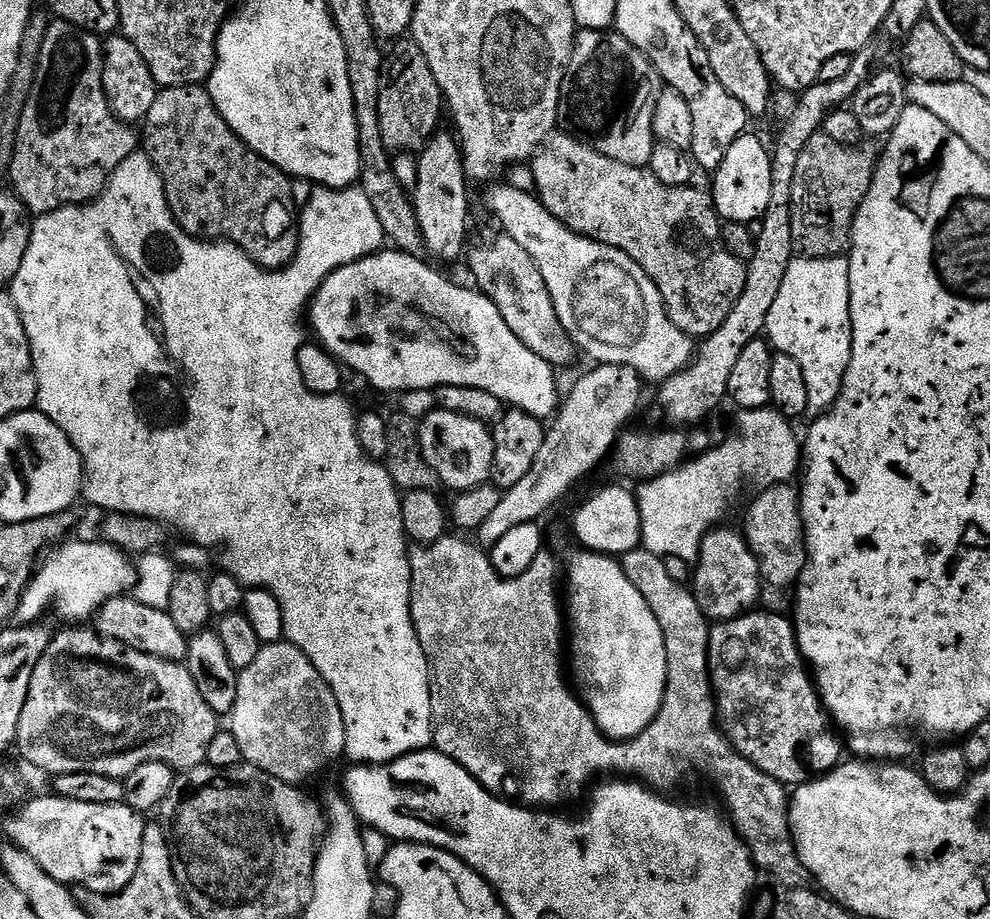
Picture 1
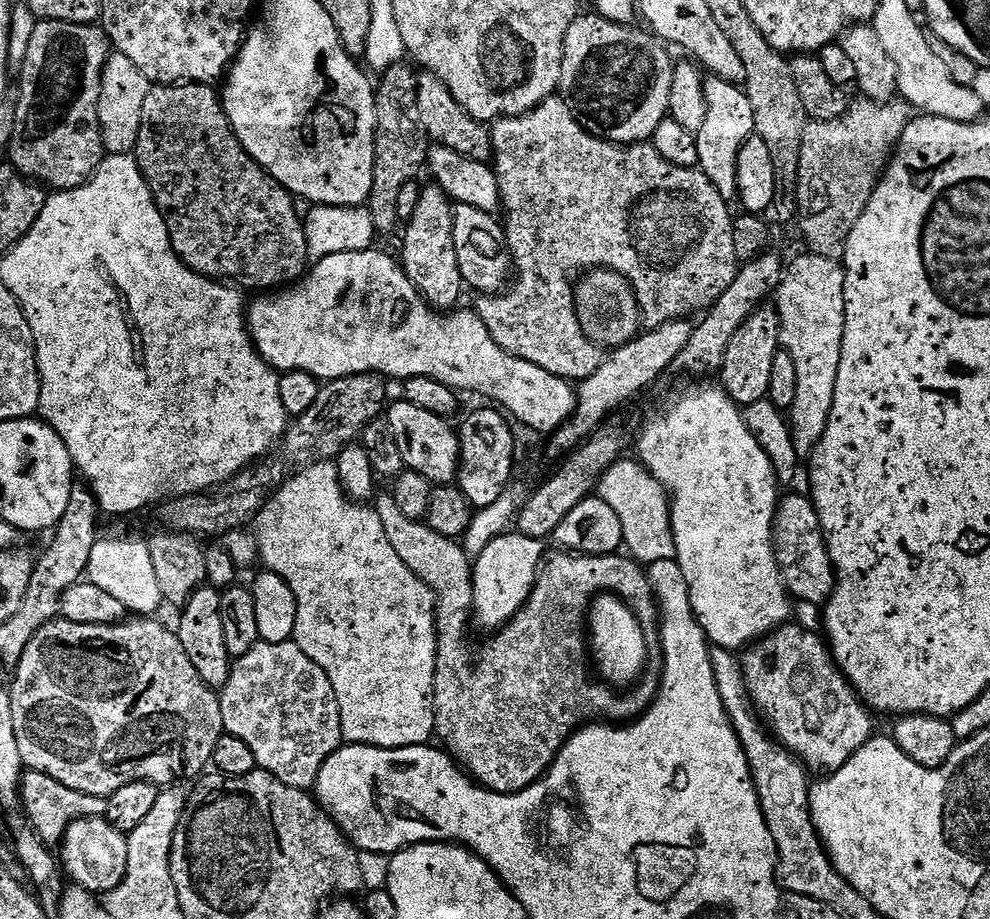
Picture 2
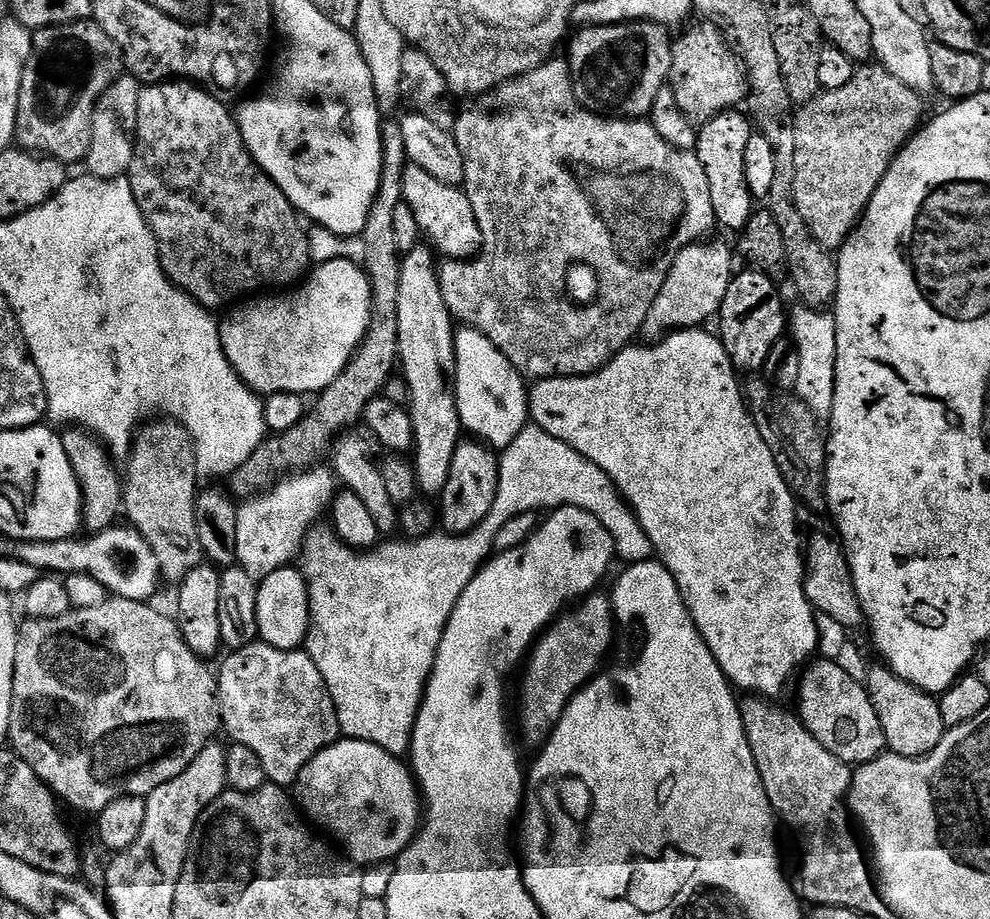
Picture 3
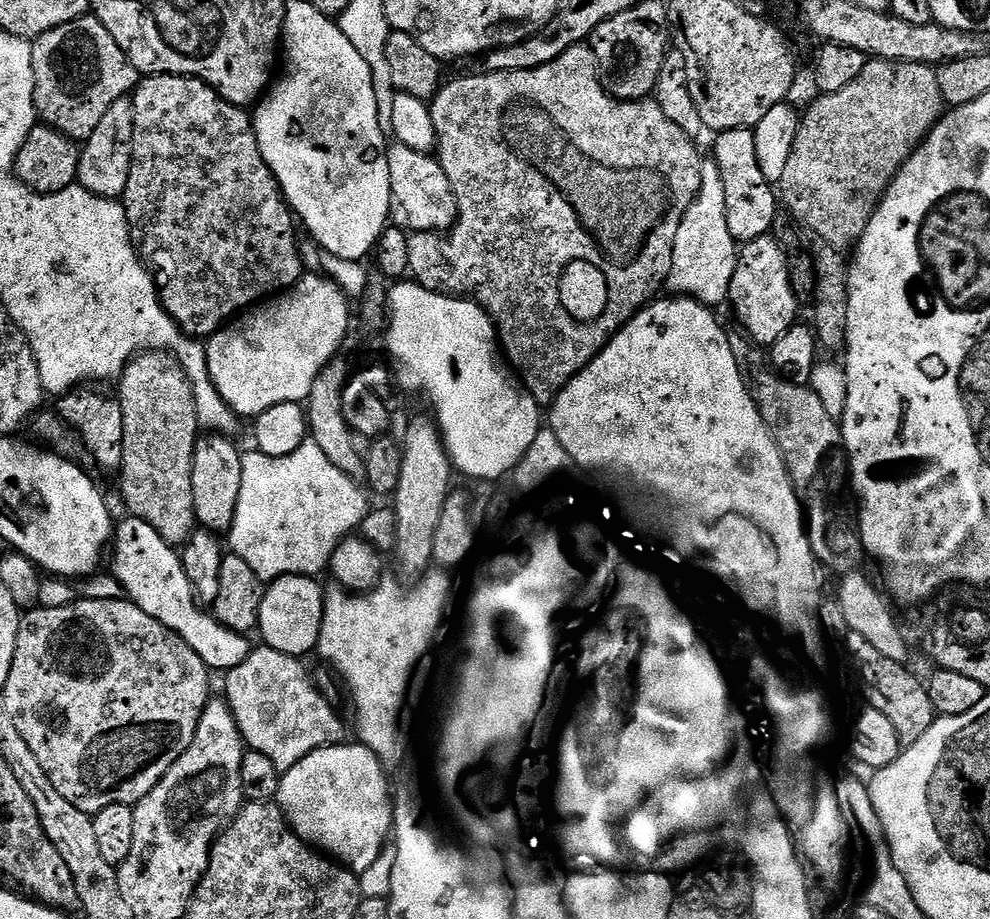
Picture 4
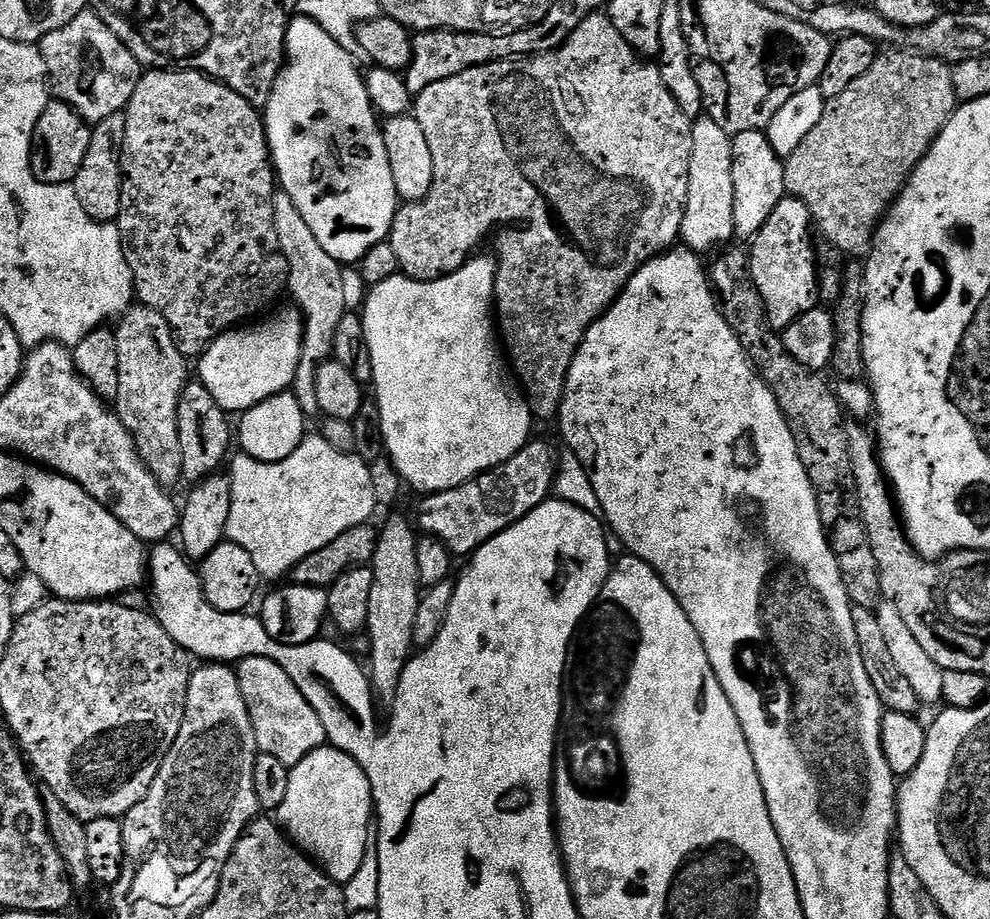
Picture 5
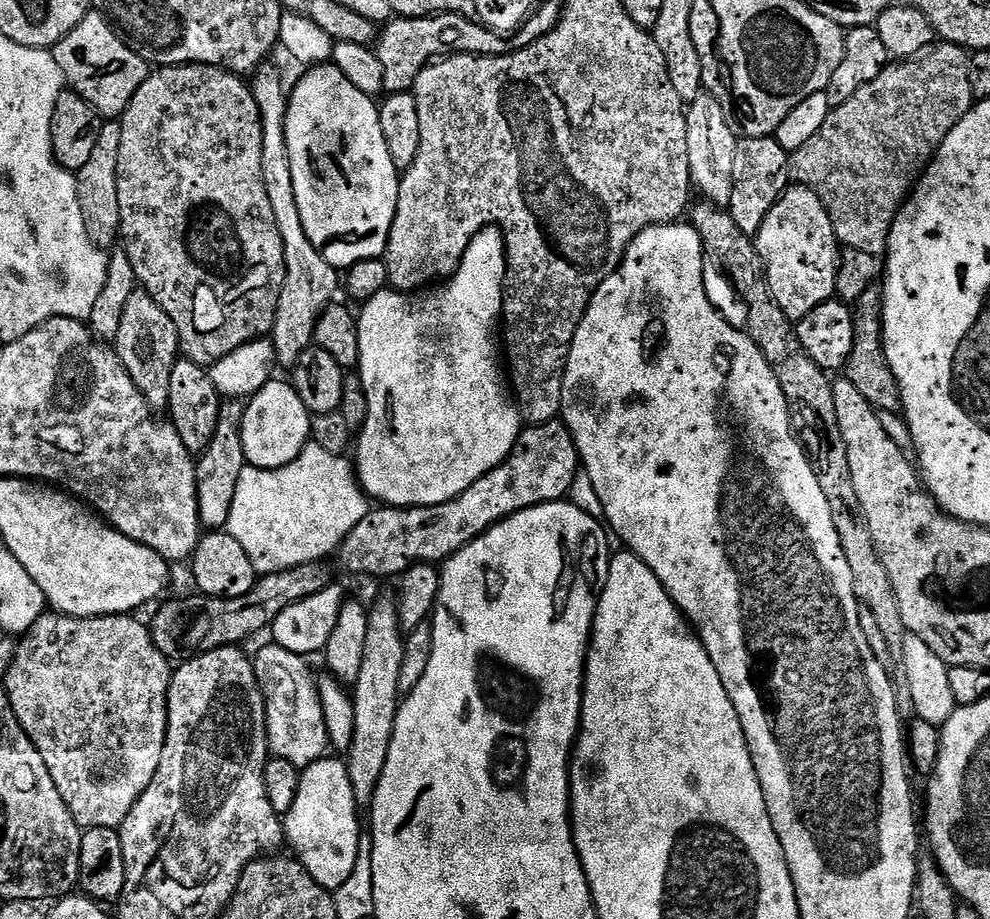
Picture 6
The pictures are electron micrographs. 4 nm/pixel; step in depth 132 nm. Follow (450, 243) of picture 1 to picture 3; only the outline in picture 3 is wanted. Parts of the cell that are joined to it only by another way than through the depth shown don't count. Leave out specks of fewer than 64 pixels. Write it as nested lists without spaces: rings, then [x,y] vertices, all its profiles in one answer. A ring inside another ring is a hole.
[[[428,246],[410,250],[401,259],[398,278],[398,350],[408,386],[406,407],[412,417],[416,487],[428,498],[439,497],[443,492],[450,478],[454,450],[462,439],[456,405],[457,331],[442,296],[437,253]]]

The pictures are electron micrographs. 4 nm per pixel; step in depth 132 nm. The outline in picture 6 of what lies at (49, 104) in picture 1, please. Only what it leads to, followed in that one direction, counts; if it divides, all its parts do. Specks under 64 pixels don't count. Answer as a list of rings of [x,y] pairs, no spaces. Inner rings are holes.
[[[95,10],[89,11],[66,38],[59,40],[51,54],[62,70],[65,85],[90,102],[90,106],[104,118],[124,115],[126,106],[130,106],[130,98],[138,94],[138,86],[146,82],[150,71],[149,64],[132,51],[123,36]]]

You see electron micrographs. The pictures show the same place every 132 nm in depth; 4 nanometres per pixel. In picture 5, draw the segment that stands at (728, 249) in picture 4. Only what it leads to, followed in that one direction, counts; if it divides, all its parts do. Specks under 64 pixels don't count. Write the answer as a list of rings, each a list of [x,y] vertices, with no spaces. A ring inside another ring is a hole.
[[[706,114],[692,125],[694,150],[690,150],[690,182],[686,210],[680,227],[683,247],[705,254],[736,236],[734,230],[734,178],[732,177],[732,137]]]

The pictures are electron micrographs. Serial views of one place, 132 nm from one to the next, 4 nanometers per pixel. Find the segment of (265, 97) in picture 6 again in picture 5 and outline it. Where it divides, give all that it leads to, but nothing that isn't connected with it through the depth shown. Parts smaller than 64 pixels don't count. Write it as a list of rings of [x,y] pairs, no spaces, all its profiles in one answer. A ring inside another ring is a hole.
[[[282,190],[277,191],[276,201],[274,202],[274,230],[278,230],[278,242],[282,254],[288,263],[288,283],[287,291],[292,291],[295,307],[300,309],[300,315],[304,317],[304,341],[300,347],[300,357],[298,358],[298,370],[294,374],[294,382],[291,386],[292,395],[298,398],[302,406],[305,417],[319,417],[321,415],[318,406],[318,393],[314,386],[314,380],[318,374],[318,366],[322,366],[332,356],[332,347],[334,346],[334,334],[338,334],[338,322],[346,315],[346,301],[342,291],[342,274],[344,268],[326,250],[322,250],[322,245],[318,238],[314,238],[314,233],[310,231],[310,226],[306,226],[306,218],[298,214],[298,206]]]

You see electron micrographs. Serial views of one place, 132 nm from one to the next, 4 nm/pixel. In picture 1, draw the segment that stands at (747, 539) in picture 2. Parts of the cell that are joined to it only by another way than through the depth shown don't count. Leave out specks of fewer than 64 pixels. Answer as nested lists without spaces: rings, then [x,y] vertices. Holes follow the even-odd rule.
[[[717,526],[709,532],[700,547],[700,557],[694,565],[694,575],[690,580],[692,593],[696,595],[698,606],[709,621],[732,620],[746,611],[757,607],[756,599],[762,589],[762,577],[756,556],[750,550],[743,531]]]

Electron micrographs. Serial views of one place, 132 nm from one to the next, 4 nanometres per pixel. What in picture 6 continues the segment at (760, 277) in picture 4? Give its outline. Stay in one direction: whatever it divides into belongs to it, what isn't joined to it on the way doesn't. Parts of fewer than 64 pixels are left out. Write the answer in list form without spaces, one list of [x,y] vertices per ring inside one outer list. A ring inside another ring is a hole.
[[[789,187],[774,210],[766,214],[766,222],[762,222],[762,230],[754,237],[754,243],[764,264],[764,273],[768,276],[774,302],[782,306],[782,314],[789,316],[793,322],[806,318],[806,314],[810,314],[814,306],[822,306],[822,302],[836,296],[836,272],[840,268],[842,245],[836,239],[830,214],[826,214],[826,206],[822,206],[818,194],[814,194],[809,188]]]

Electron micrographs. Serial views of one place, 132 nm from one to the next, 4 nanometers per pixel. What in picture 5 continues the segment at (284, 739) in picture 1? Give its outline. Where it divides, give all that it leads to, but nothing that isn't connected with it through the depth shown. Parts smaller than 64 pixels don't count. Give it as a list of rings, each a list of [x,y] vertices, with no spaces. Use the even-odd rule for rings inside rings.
[[[265,656],[246,658],[241,660],[236,668],[236,677],[240,680],[246,710],[250,710],[250,722],[254,722],[254,738],[258,742],[260,752],[278,758],[278,762],[282,762],[290,770],[314,750],[325,747],[328,732],[324,728],[324,723],[319,720],[318,714],[314,714],[314,706],[310,706],[310,702],[306,702],[306,698],[302,698],[302,690],[298,690],[298,686],[294,686],[294,682],[290,682],[290,674],[286,674],[286,670],[282,670],[282,666],[278,666],[278,662]]]

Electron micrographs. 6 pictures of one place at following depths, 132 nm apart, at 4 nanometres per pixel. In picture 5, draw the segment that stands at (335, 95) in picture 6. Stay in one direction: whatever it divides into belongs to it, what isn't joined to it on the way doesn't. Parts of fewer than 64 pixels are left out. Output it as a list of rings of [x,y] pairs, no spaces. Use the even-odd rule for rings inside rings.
[[[299,14],[293,15],[289,19],[288,33],[284,43],[284,59],[284,67],[281,68],[278,78],[274,82],[274,90],[270,94],[267,106],[262,110],[264,133],[268,135],[268,150],[272,153],[272,163],[278,177],[279,187],[292,199],[294,206],[298,206],[298,214],[302,214],[302,218],[306,218],[306,226],[310,226],[314,238],[318,238],[322,250],[326,250],[326,254],[330,254],[330,258],[334,258],[341,266],[355,265],[364,257],[366,250],[385,243],[389,239],[398,211],[394,174],[390,174],[390,158],[386,158],[386,142],[381,121],[370,102],[365,77],[362,72],[360,76],[359,70],[356,69],[359,68],[357,61],[353,60],[349,52],[342,50],[342,46],[338,46],[338,42],[334,42],[334,38],[330,38],[330,34],[326,34],[326,30],[322,30],[322,26],[318,22]]]

